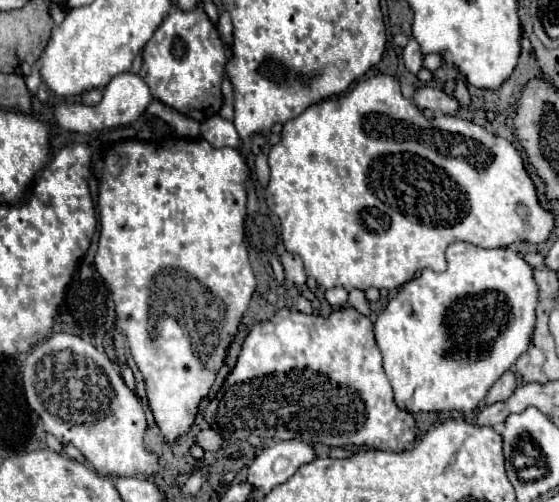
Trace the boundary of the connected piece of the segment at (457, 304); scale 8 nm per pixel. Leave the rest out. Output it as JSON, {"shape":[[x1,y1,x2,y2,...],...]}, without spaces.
{"shape":[[455,242,447,248,447,270,445,272,433,272,433,270,423,270,419,278,413,278,411,282,407,282,405,286,401,286,401,290,389,300,387,308,379,314,377,322,375,322,375,340,377,346,381,348,383,354,383,368,387,372,387,378,393,386,395,392,395,402,397,406,409,410,409,412,445,412,445,410,457,410,457,412,473,412,479,402,485,398,487,390,491,388,491,384,505,374,515,360,527,352,527,346,531,344,531,334,535,332,535,306,537,306,537,282,533,278,533,268,527,264,527,260,523,258,523,254,511,250,511,248,495,248,495,250,485,250,479,248,475,244,469,242]]}

